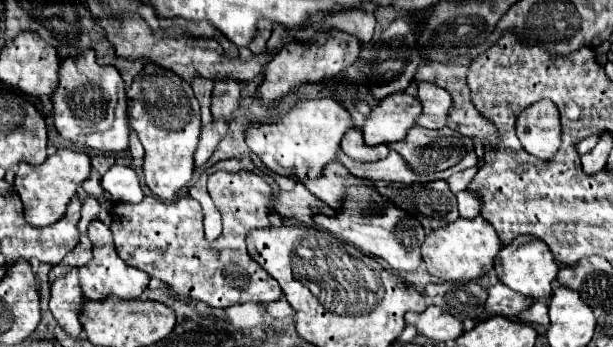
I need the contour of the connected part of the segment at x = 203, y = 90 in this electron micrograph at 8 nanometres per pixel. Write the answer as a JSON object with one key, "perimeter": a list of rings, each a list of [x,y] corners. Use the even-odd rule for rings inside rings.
{"perimeter":[[[194,77],[192,81],[192,89],[194,95],[200,103],[200,111],[202,111],[202,125],[208,125],[212,121],[212,113],[210,113],[210,93],[212,93],[212,81],[204,79],[204,77]]]}

